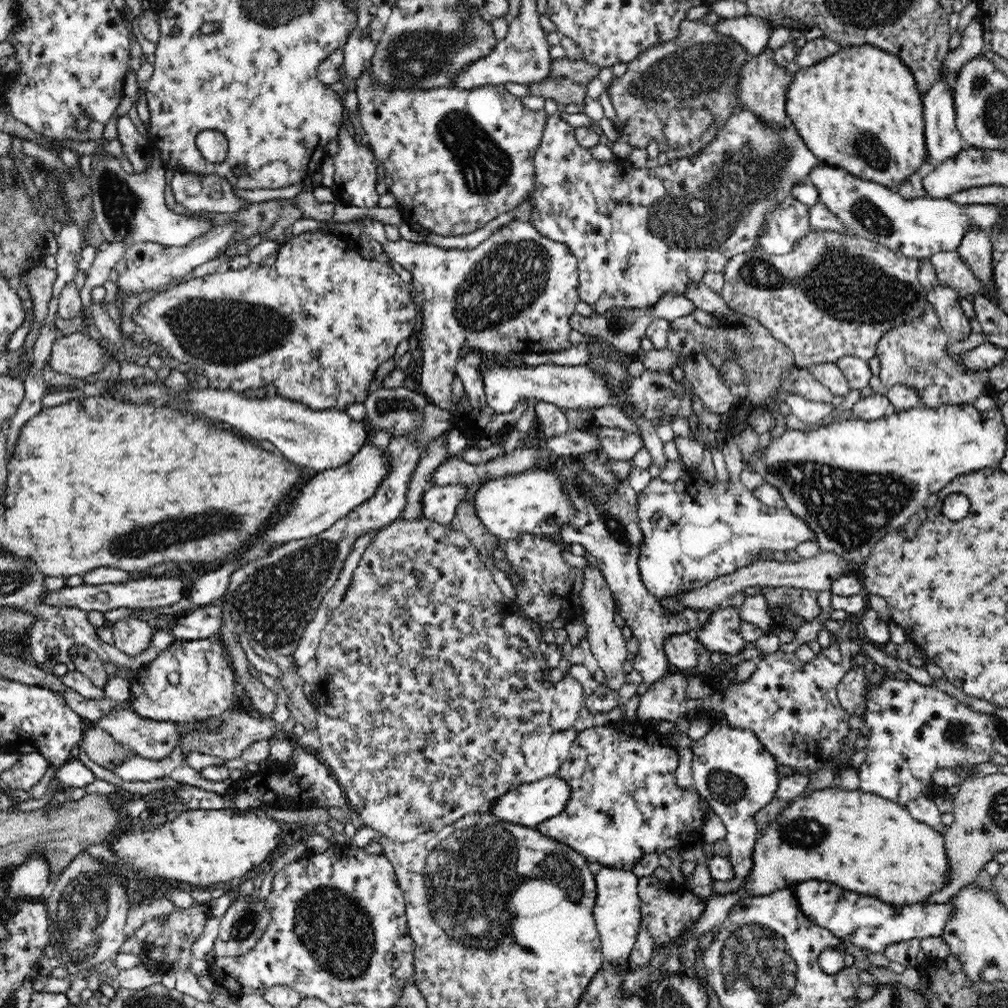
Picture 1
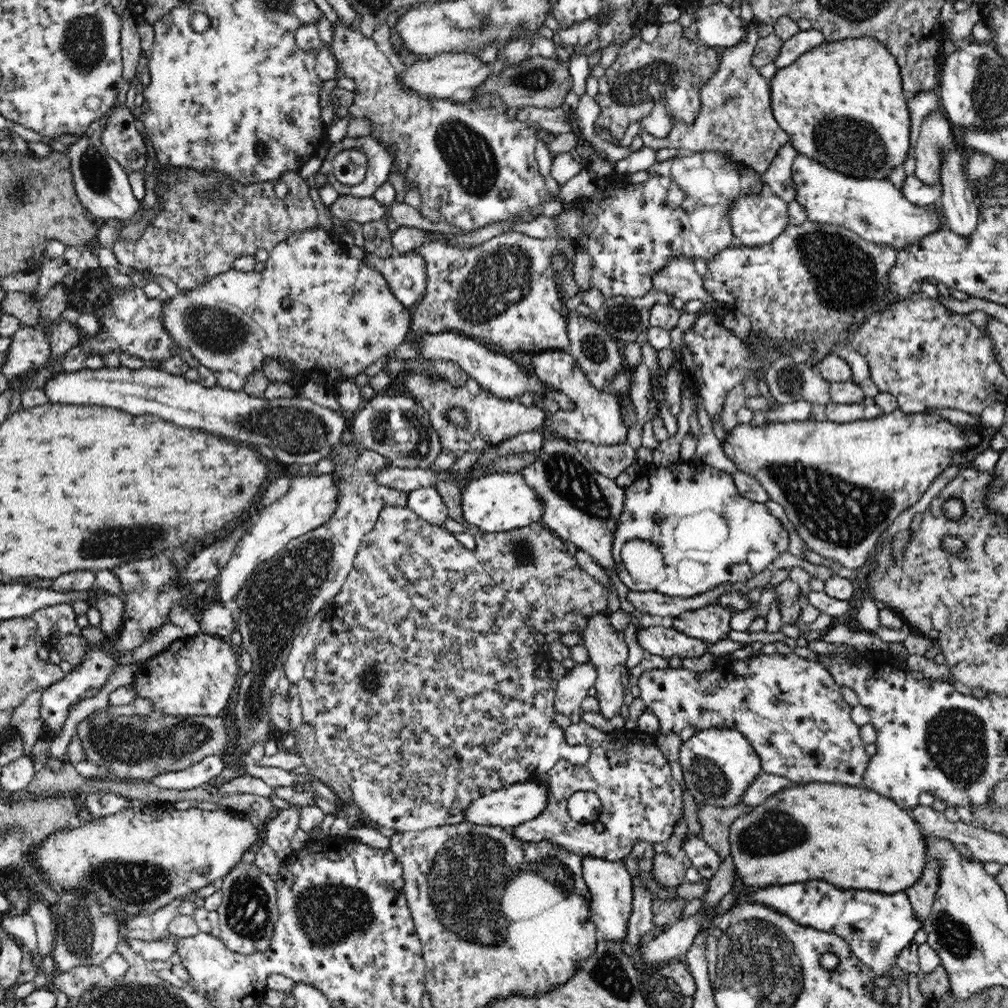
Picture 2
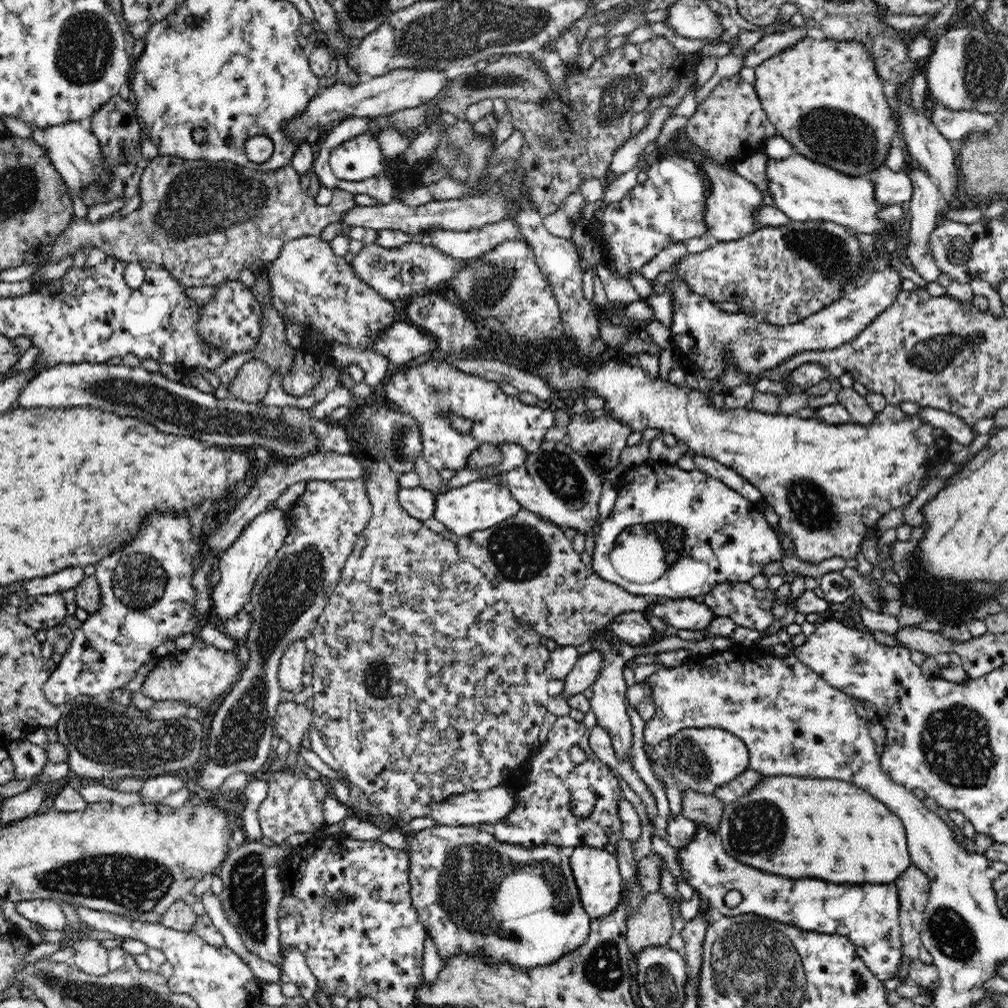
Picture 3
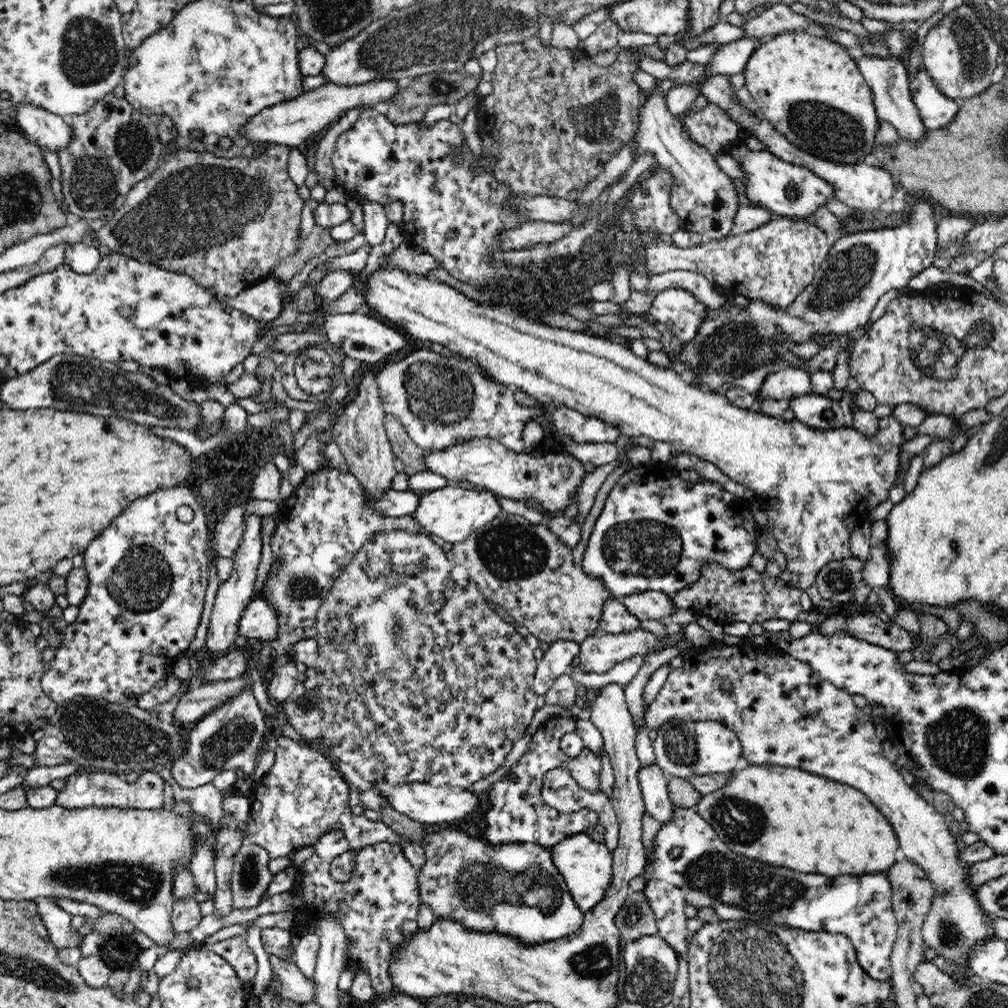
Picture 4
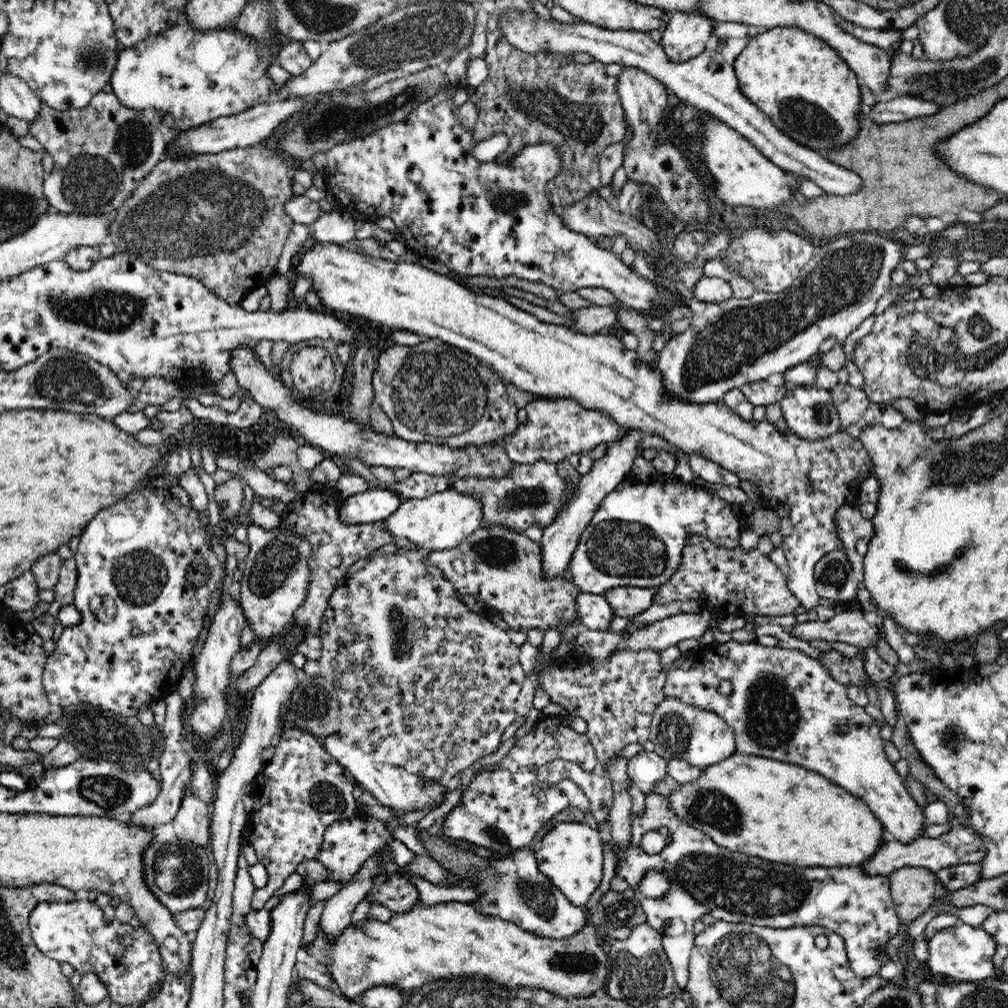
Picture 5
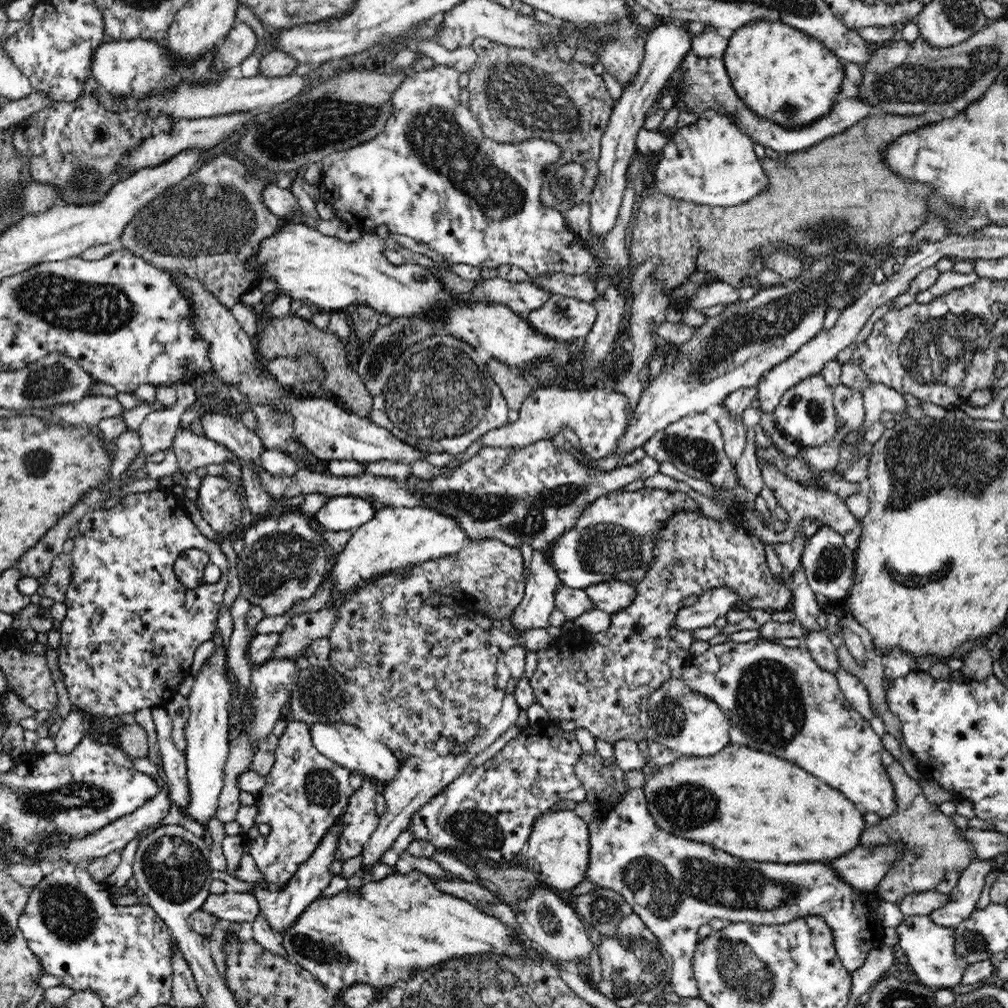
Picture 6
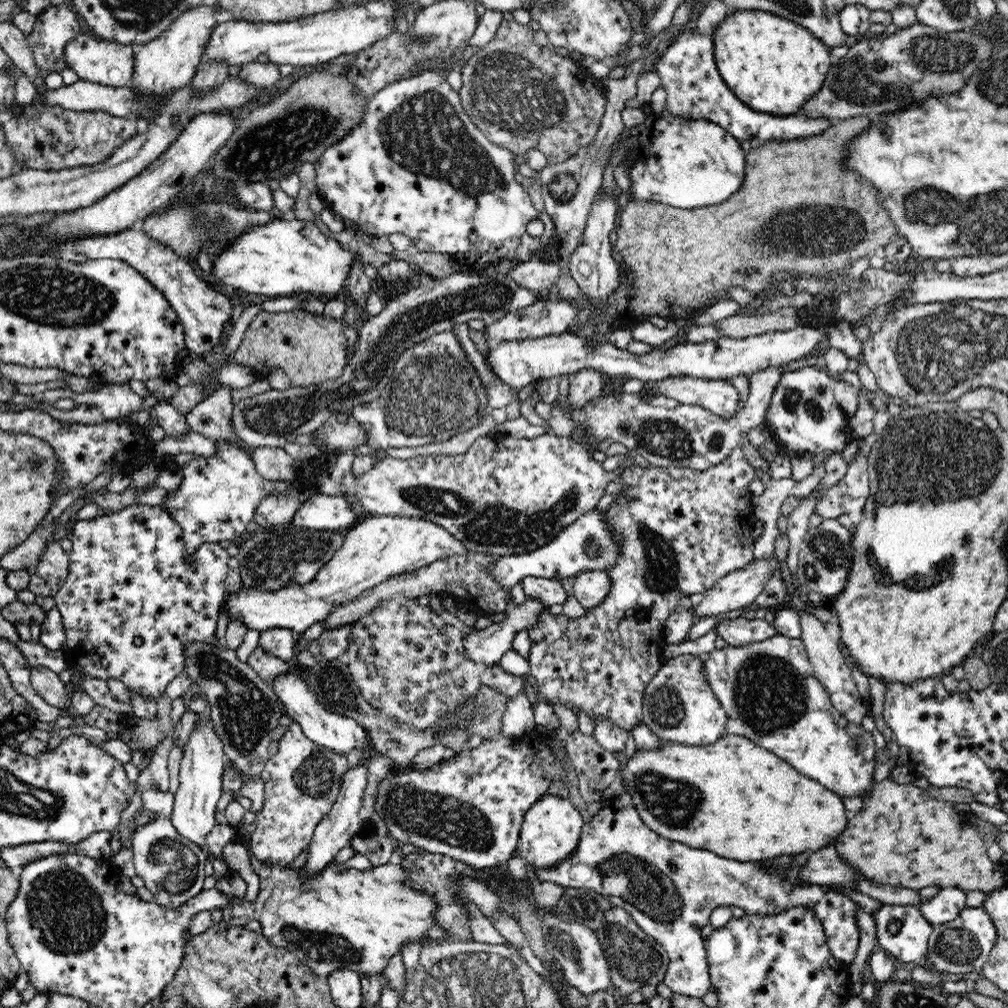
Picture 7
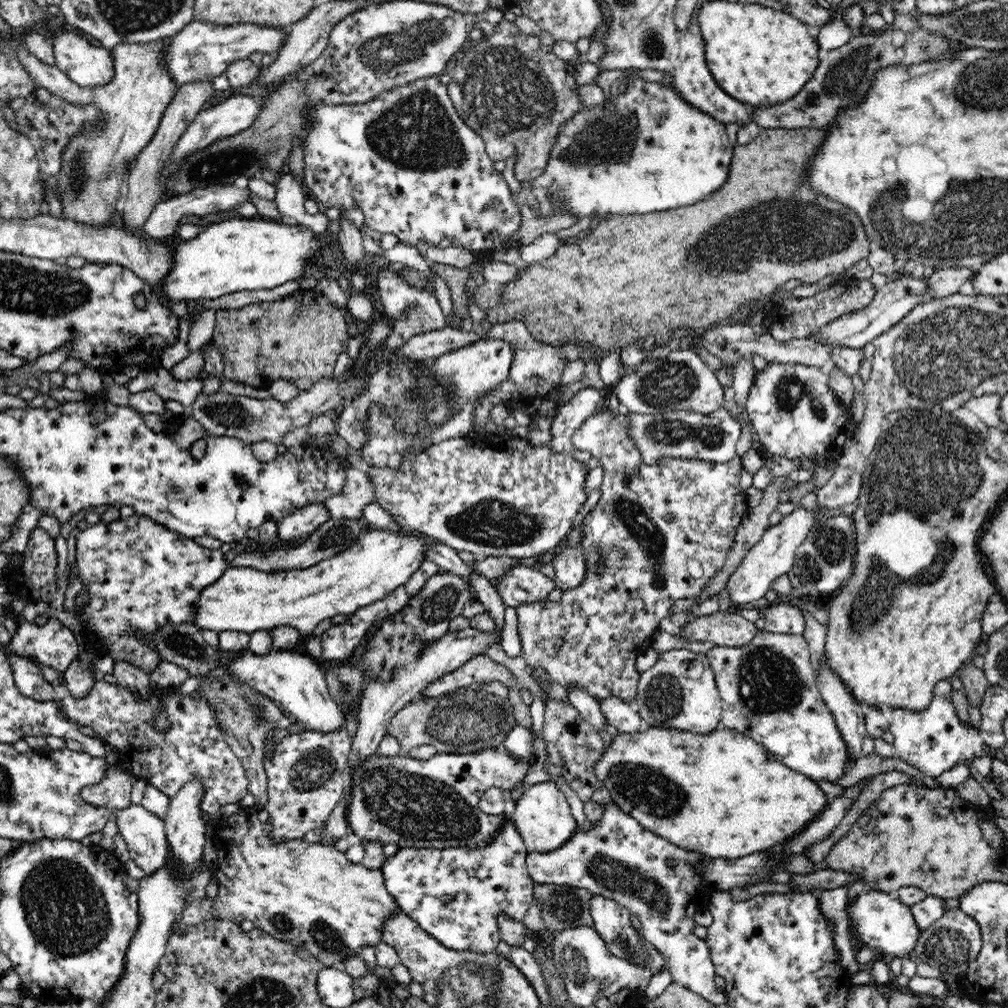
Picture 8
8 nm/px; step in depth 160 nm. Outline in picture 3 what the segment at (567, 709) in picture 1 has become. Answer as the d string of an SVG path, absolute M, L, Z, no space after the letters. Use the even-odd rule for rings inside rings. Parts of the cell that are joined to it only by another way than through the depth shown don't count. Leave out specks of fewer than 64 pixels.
M592 649L589 653L581 654L572 670L565 677L564 692L568 696L582 694L594 685L602 668L602 653Z

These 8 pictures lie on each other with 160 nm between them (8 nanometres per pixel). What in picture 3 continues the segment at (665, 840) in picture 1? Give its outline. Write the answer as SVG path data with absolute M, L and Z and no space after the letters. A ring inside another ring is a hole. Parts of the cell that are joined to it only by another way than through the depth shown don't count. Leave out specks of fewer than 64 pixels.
M569 715L559 717L547 735L544 746L535 751L525 768L528 783L525 787L515 788L517 803L514 812L500 820L491 831L500 842L526 848L554 844L573 849L584 845L602 849L608 844L610 832L617 835L622 828L617 800L626 796L618 785L614 770L610 770L590 749L590 729L583 722L576 722ZM576 752L581 759L576 758ZM572 786L588 788L596 794L596 806L588 818L579 818L570 812Z

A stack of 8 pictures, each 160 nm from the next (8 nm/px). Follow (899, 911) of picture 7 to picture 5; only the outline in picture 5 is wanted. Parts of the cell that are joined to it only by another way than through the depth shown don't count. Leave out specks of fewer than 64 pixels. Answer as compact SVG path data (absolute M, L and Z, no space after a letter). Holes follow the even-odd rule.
M968 924L940 929L928 940L928 960L926 966L930 967L931 980L941 979L953 982L972 983L982 979L998 978L994 967L996 956L996 941L981 927Z

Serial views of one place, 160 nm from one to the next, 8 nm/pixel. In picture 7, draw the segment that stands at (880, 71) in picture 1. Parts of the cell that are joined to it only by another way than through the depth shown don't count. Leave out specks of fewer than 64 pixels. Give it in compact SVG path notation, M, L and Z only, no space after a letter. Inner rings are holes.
M731 12L720 22L712 37L716 66L728 88L750 108L776 116L800 114L803 104L820 90L830 67L835 63L833 52L819 38L798 23L772 12Z

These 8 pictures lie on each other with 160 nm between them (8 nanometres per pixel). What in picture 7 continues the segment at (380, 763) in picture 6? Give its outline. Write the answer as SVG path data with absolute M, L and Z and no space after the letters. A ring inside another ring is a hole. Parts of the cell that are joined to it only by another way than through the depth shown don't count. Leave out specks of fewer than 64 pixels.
M294 667L284 673L284 676L280 676L271 688L283 705L285 713L301 726L303 733L309 740L312 740L312 743L345 756L355 748L360 749L363 753L374 753L372 741L370 741L364 728L360 727L353 719L340 716L326 709L319 702L315 690L310 689L308 680L304 680Z

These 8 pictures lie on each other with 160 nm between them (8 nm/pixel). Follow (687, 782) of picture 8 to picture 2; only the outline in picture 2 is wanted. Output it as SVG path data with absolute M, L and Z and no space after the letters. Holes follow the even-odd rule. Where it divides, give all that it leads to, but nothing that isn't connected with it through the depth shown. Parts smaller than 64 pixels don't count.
M840 782L794 784L788 788L784 788L784 790L779 790L776 794L772 794L770 798L766 798L764 802L753 806L752 810L750 810L748 814L742 814L742 816L736 818L736 820L734 820L730 826L729 856L733 858L733 863L737 870L736 874L740 877L740 886L738 886L736 890L732 889L731 892L728 892L728 894L726 894L726 896L724 896L724 898L718 902L718 906L714 908L714 912L712 912L712 914L703 914L700 909L699 912L695 913L694 915L690 915L685 919L680 918L680 920L674 922L672 926L668 927L666 930L656 936L656 938L652 938L650 942L646 942L646 944L642 945L641 950L644 953L643 966L645 966L645 968L651 968L652 970L654 967L668 962L668 960L683 959L686 952L688 952L690 945L693 943L694 937L698 934L698 931L706 929L706 931L709 933L715 927L715 918L734 907L735 900L742 893L749 893L766 885L794 884L797 882L803 883L807 880L825 880L826 882L837 886L839 889L858 889L883 892L886 894L892 894L900 891L905 892L906 888L914 886L919 881L922 869L929 860L927 856L927 848L925 847L925 835L919 827L919 824L916 823L916 820L912 818L909 810L903 809L892 799L882 796L876 791L867 789L865 786L855 787L851 784L846 785Z

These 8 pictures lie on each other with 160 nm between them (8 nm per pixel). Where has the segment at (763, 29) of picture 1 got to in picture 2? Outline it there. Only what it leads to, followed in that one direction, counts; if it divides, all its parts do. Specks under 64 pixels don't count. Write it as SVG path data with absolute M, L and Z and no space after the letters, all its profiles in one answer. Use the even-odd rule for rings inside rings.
M698 3L694 7L697 36L712 47L731 47L747 37L745 22L722 3Z

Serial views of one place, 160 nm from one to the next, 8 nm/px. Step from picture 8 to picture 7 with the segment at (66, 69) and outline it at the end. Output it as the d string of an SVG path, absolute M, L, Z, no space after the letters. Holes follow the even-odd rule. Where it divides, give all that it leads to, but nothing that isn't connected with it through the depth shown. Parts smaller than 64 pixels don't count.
M86 33L76 35L65 48L67 70L73 70L82 81L120 88L129 87L134 72L135 48L132 44L118 44L106 39L94 39Z

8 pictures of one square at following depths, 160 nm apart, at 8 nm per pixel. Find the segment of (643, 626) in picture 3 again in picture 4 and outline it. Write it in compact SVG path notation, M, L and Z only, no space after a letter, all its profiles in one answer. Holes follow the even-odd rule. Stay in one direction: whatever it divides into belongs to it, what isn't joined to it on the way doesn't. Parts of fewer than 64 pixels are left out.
M608 599L603 604L599 620L599 631L610 634L630 632L639 627L639 621L627 611L621 599Z

